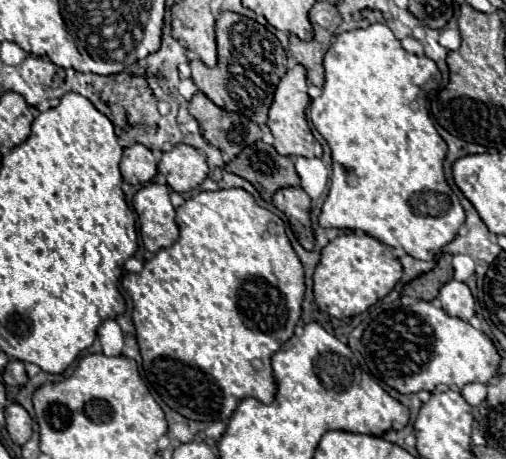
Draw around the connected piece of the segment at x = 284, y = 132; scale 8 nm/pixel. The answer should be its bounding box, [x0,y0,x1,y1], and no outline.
[268,64,322,158]

